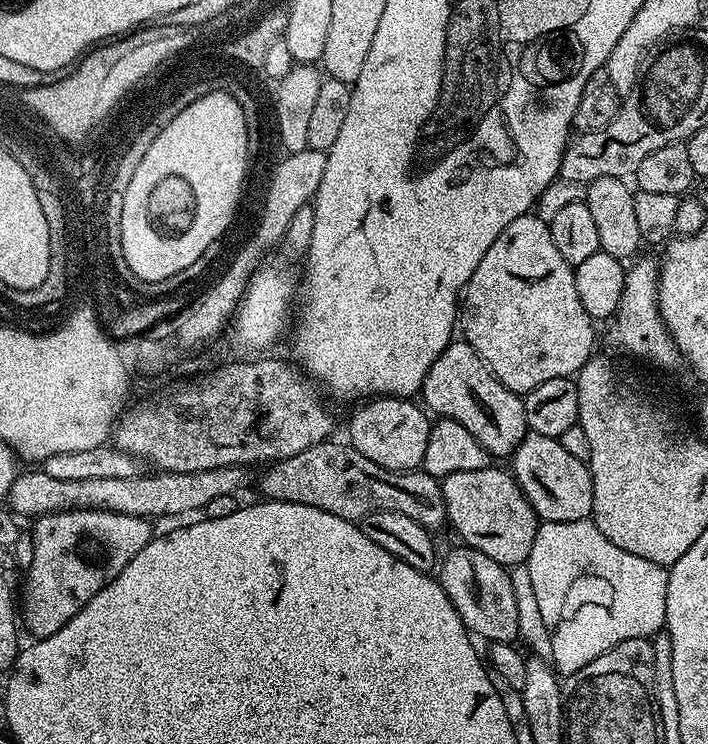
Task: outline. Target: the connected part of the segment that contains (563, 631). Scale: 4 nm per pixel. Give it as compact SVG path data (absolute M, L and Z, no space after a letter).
M591 519L541 523L536 529L534 546L530 546L526 567L530 570L534 595L538 597L538 610L542 610L542 618L552 634L550 660L561 677L573 676L622 640L652 638L665 627L668 589L665 565L638 558L638 554L614 546Z

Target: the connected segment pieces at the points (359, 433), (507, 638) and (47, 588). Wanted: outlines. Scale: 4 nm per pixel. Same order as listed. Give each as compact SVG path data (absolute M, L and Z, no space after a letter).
M399 396L369 399L348 420L347 443L362 458L370 458L378 466L391 472L411 472L424 462L426 442L430 438L430 416L419 403Z
M467 546L459 547L454 549L445 560L443 557L438 568L439 582L446 590L450 602L458 610L462 622L473 637L480 639L481 636L486 640L485 642L491 643L513 643L519 637L520 631L518 630L518 601L514 598L514 586L509 569L505 565L494 562L494 558L490 558L478 550Z
M73 507L71 510L45 512L35 517L33 524L36 525L30 529L32 566L27 569L26 576L29 586L32 587L28 628L36 638L62 630L62 626L66 626L66 622L70 622L70 618L74 618L74 614L78 614L78 610L82 610L82 606L86 606L86 602L90 602L90 598L98 594L98 590L102 590L102 586L106 586L114 578L118 578L122 570L126 570L130 558L134 558L138 550L142 550L154 539L151 519L121 512L105 512L102 508Z

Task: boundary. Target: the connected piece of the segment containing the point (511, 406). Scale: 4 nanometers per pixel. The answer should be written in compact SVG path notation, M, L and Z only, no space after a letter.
M463 338L453 339L446 350L434 358L434 364L426 374L418 396L423 407L433 417L453 420L466 426L466 430L474 434L489 457L511 457L529 433L521 393L502 386L484 359Z

